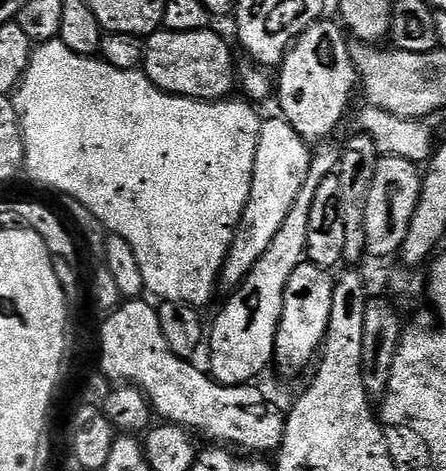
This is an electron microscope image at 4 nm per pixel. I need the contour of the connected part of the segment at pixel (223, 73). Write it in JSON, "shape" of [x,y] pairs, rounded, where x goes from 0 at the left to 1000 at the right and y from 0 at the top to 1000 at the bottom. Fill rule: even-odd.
{"shape":[[[370,59],[348,64],[323,89],[323,155],[370,200],[442,208],[448,217],[504,210],[513,202],[507,197],[529,183],[529,130],[516,117],[513,93],[480,70],[478,62],[439,68],[386,68]]]}

